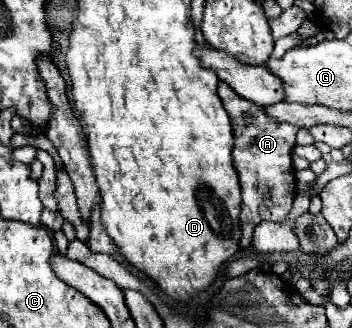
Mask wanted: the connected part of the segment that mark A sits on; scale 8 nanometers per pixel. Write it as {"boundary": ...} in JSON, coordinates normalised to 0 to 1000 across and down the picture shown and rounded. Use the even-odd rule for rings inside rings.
{"boundary":[[[619,250],[619,293],[625,293],[625,305],[653,354],[665,421],[670,421],[659,476],[665,476],[665,500],[670,500],[682,567],[688,567],[688,652],[682,652],[688,726],[682,726],[682,750],[710,756],[722,695],[739,677],[750,677],[750,671],[801,677],[830,634],[830,616],[841,598],[841,543],[835,543],[824,470],[835,451],[847,390],[818,384],[807,372],[801,378],[761,372],[761,354],[750,348],[750,335],[739,323],[682,299],[642,250]],[[699,348],[716,354],[710,378],[693,372]]]}

